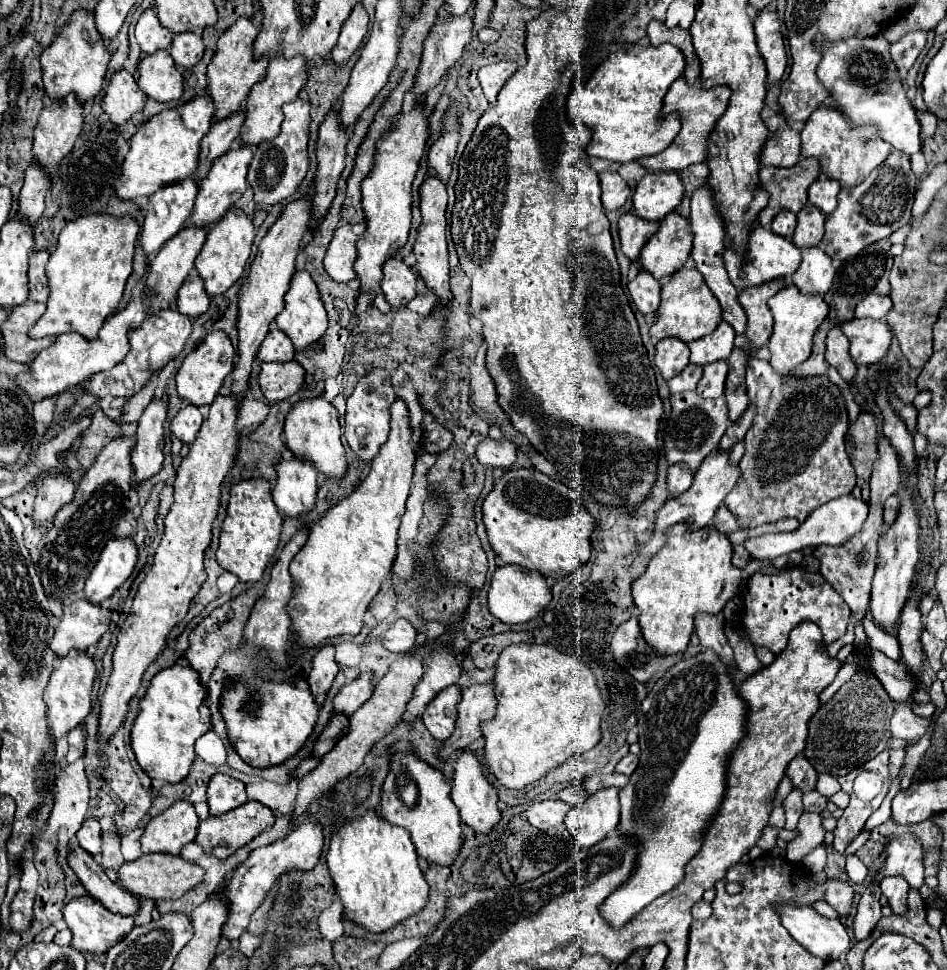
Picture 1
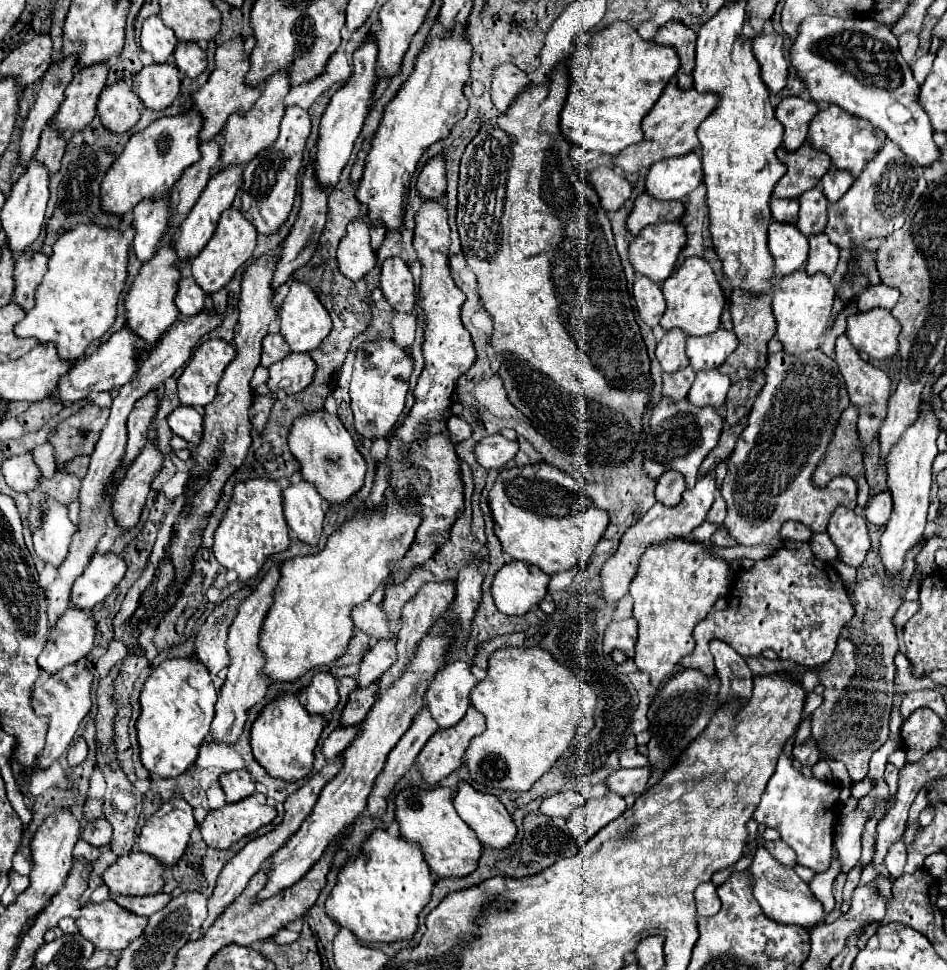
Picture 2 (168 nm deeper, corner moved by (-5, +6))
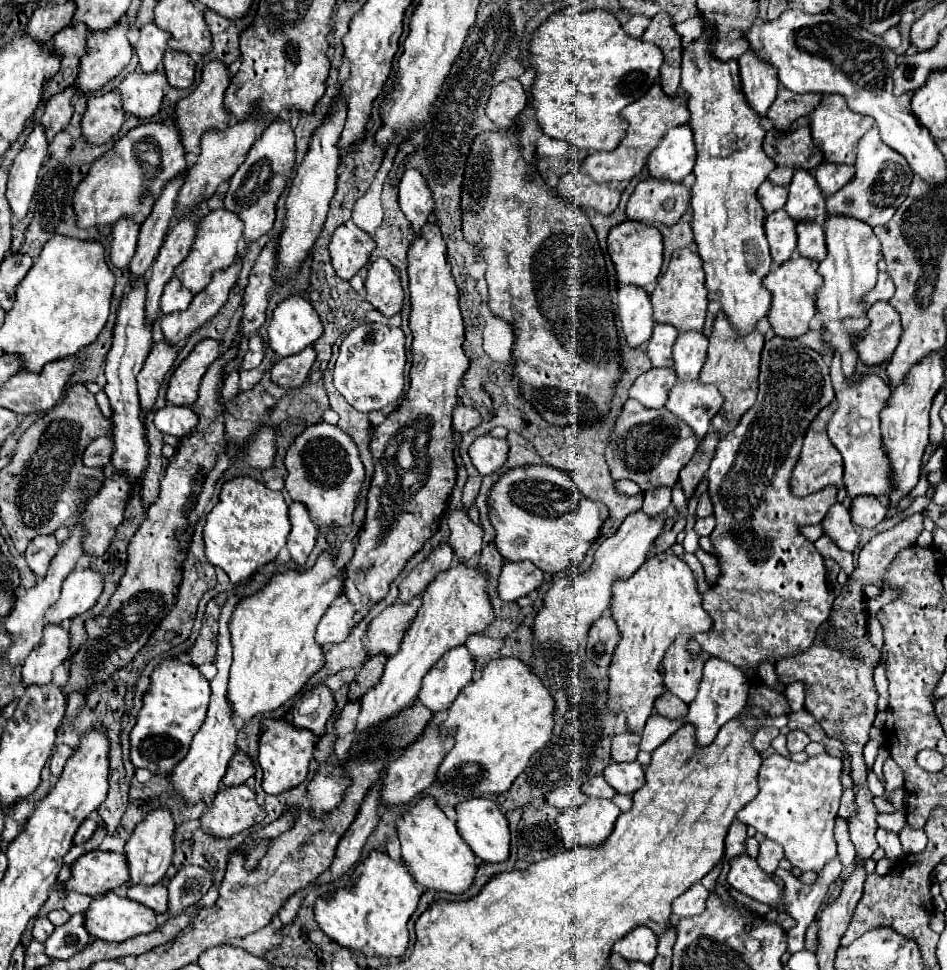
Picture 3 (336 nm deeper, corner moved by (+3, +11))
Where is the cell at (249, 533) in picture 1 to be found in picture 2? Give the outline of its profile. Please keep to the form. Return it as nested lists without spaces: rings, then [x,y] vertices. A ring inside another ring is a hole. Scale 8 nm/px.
[[[264,477],[264,479],[250,479],[238,483],[234,487],[228,511],[214,533],[212,553],[218,559],[218,563],[226,569],[236,571],[240,581],[246,581],[262,569],[264,561],[270,555],[282,553],[288,547],[290,547],[290,537],[282,509],[282,489],[276,485],[276,481]]]

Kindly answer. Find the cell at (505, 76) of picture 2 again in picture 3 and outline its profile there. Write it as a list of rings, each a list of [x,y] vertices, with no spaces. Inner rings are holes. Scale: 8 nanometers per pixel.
[[[504,80],[496,84],[490,92],[486,114],[494,120],[496,128],[508,130],[518,120],[522,108],[526,106],[526,90],[518,80]]]

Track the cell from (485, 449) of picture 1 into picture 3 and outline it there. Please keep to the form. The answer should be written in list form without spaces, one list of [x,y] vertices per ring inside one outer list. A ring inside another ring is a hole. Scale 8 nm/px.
[[[492,434],[480,436],[478,440],[474,440],[470,444],[468,454],[472,458],[472,464],[476,466],[476,470],[482,476],[492,474],[492,472],[496,472],[506,462],[508,440],[506,438],[496,438]]]

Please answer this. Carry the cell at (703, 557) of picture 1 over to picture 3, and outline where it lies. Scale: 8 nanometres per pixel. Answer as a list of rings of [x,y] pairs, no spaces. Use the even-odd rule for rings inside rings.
[[[670,552],[650,556],[642,568],[634,572],[634,576],[614,582],[610,610],[622,632],[622,640],[610,664],[606,706],[614,712],[624,710],[628,716],[628,730],[640,734],[648,716],[652,714],[654,702],[664,690],[660,676],[664,652],[678,634],[694,636],[698,632],[708,632],[712,620],[702,610],[702,596],[694,572],[682,558]]]

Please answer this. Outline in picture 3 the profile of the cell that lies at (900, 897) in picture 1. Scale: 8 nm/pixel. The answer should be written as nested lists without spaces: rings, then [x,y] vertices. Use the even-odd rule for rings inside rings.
[[[878,828],[878,832],[876,832],[876,840],[878,840],[878,846],[886,852],[886,858],[888,858],[888,860],[896,862],[896,860],[902,858],[904,852],[902,852],[902,844],[900,844],[898,834],[894,834],[894,832],[886,832],[886,830]]]

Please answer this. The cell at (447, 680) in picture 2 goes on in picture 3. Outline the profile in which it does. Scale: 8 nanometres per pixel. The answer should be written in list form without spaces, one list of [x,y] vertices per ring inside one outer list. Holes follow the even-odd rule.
[[[456,646],[446,652],[424,676],[418,700],[432,712],[438,714],[448,710],[456,700],[462,686],[474,676],[474,660],[466,646]]]

